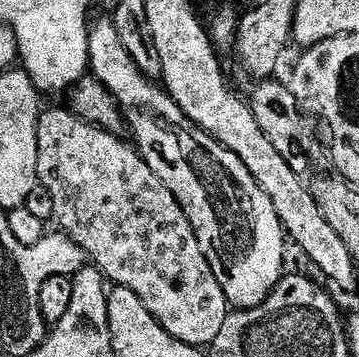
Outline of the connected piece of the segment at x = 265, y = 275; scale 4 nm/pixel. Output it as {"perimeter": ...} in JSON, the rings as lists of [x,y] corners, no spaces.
{"perimeter":[[[106,20],[90,26],[88,56],[89,73],[97,78],[100,84],[104,84],[106,91],[114,97],[125,125],[134,133],[132,142],[138,153],[148,164],[148,168],[156,172],[164,188],[168,188],[168,192],[176,196],[180,208],[184,208],[184,216],[188,216],[196,232],[196,240],[200,240],[200,252],[204,252],[212,268],[212,276],[220,280],[220,288],[224,288],[227,303],[234,310],[256,308],[273,292],[287,269],[288,235],[282,228],[280,216],[276,216],[276,208],[272,208],[272,200],[260,188],[260,184],[256,184],[252,172],[244,168],[244,160],[240,160],[236,152],[228,152],[228,148],[224,148],[215,138],[192,124],[192,120],[184,116],[184,112],[170,99],[165,89],[155,79],[144,76],[140,68],[136,68],[136,60],[128,56],[113,21]]]}

